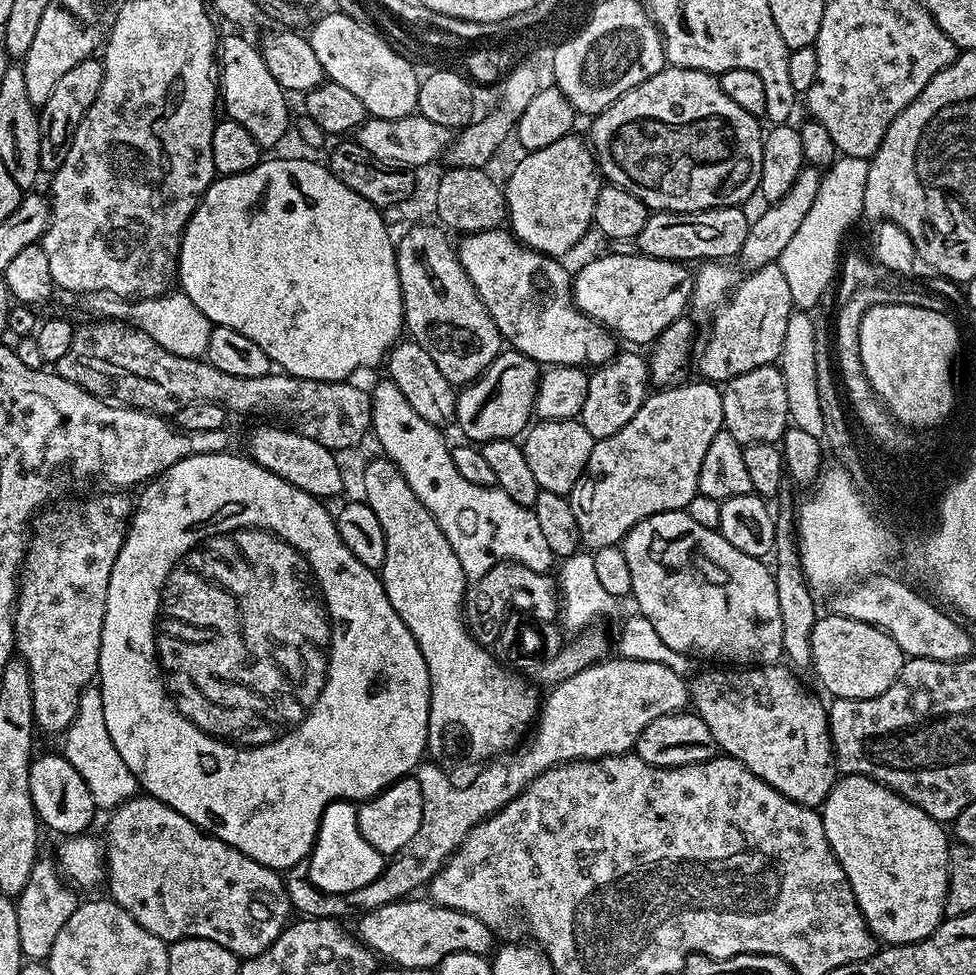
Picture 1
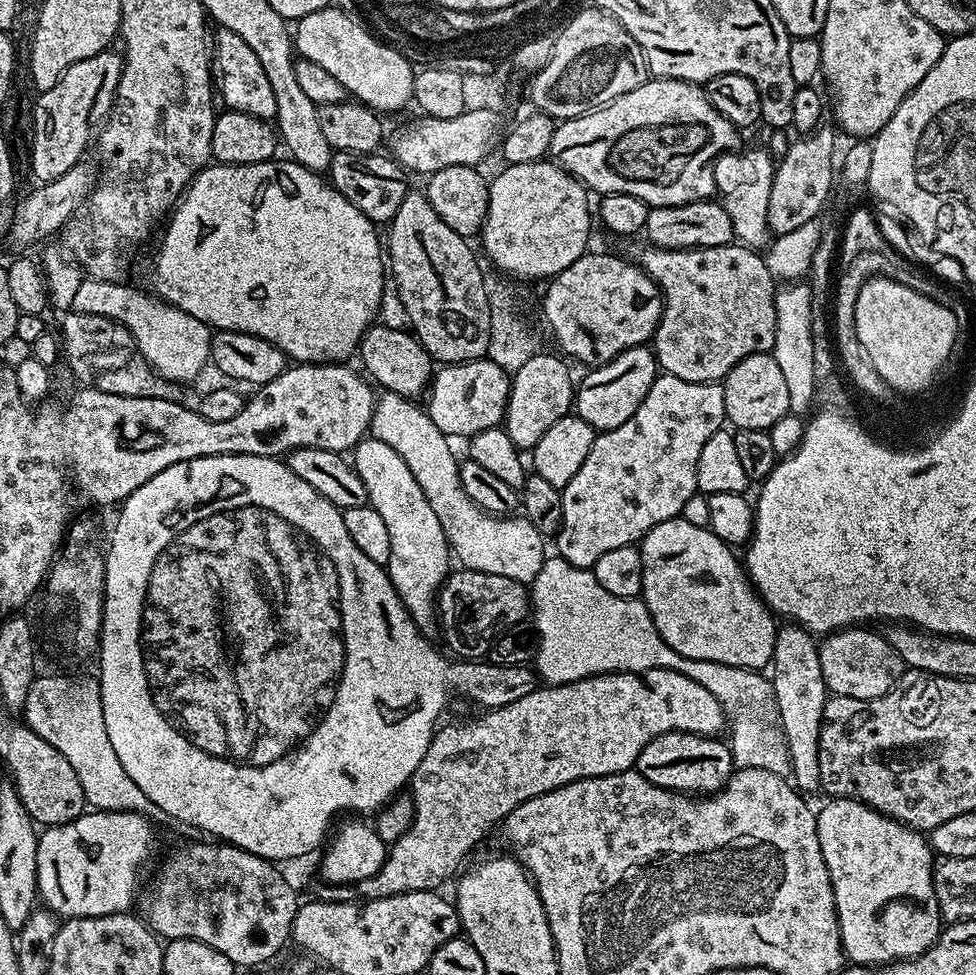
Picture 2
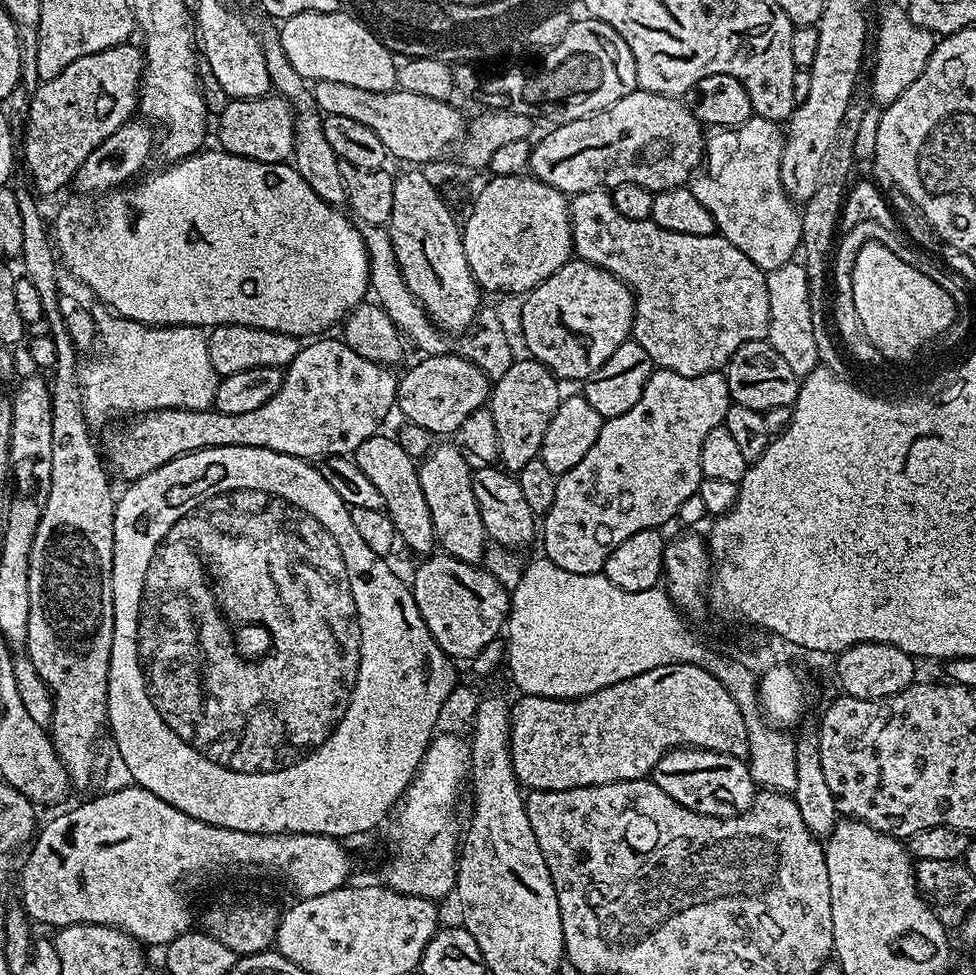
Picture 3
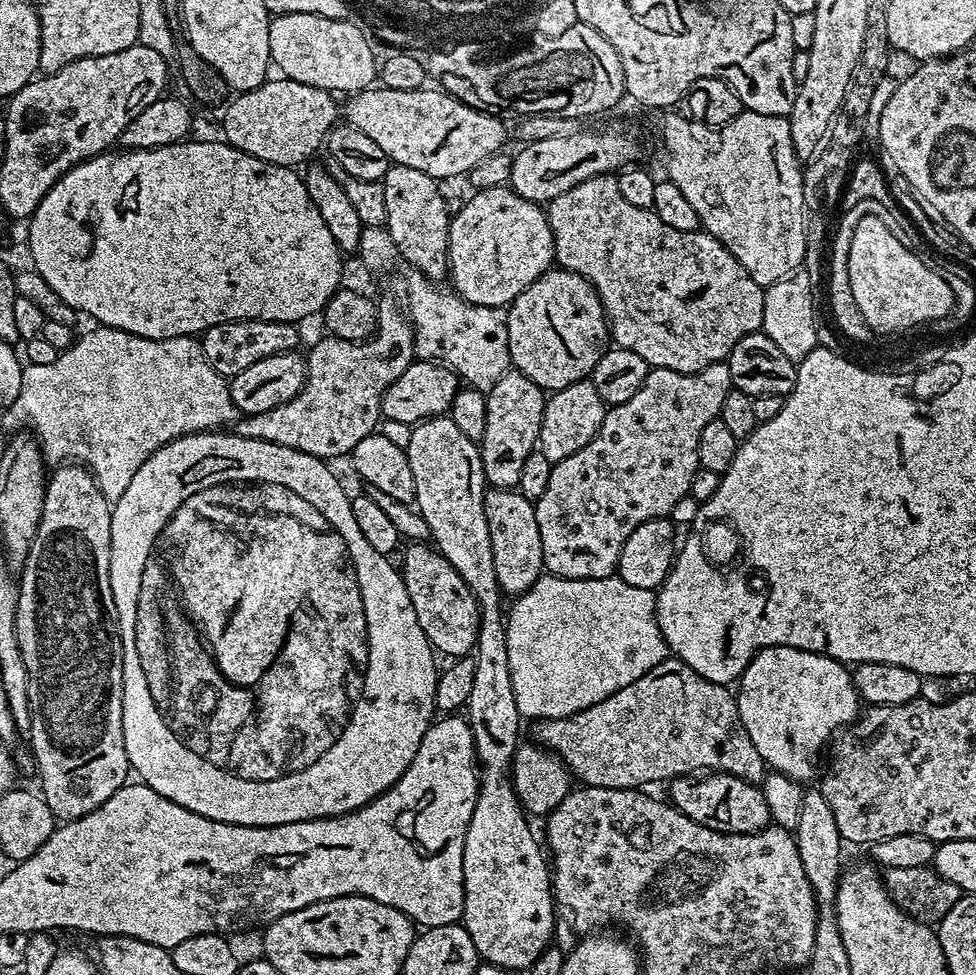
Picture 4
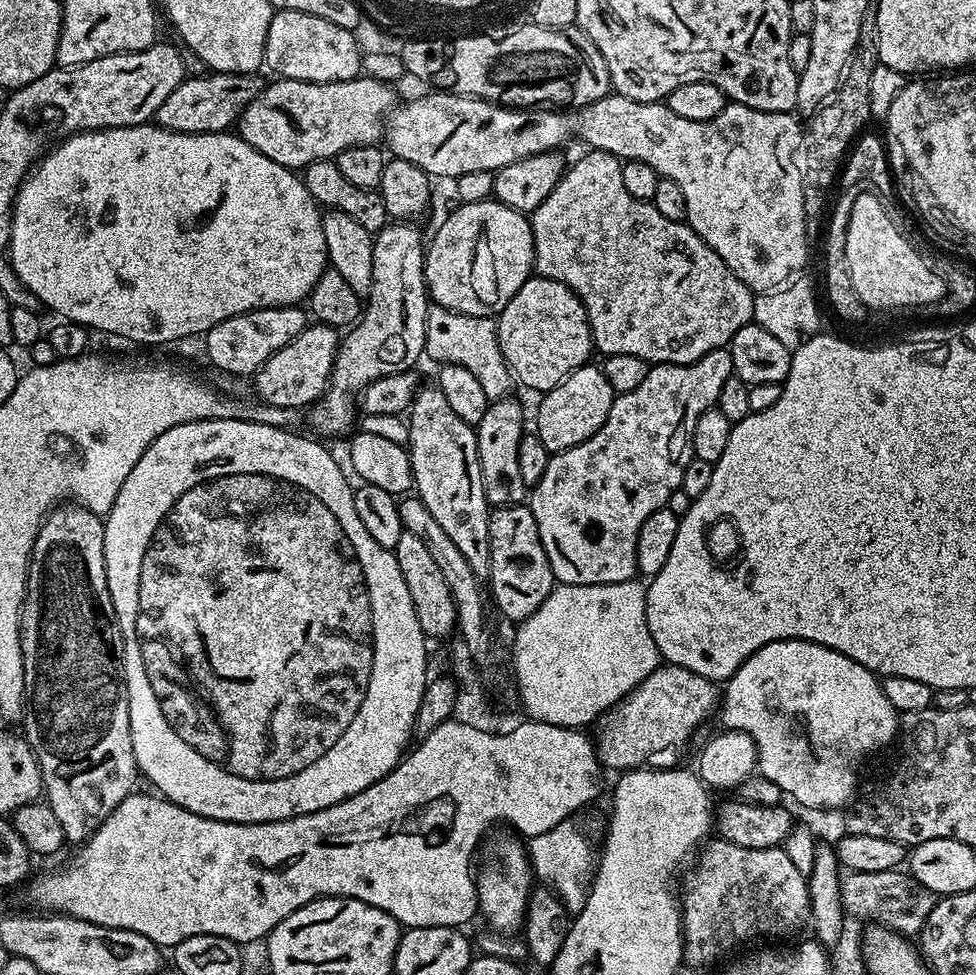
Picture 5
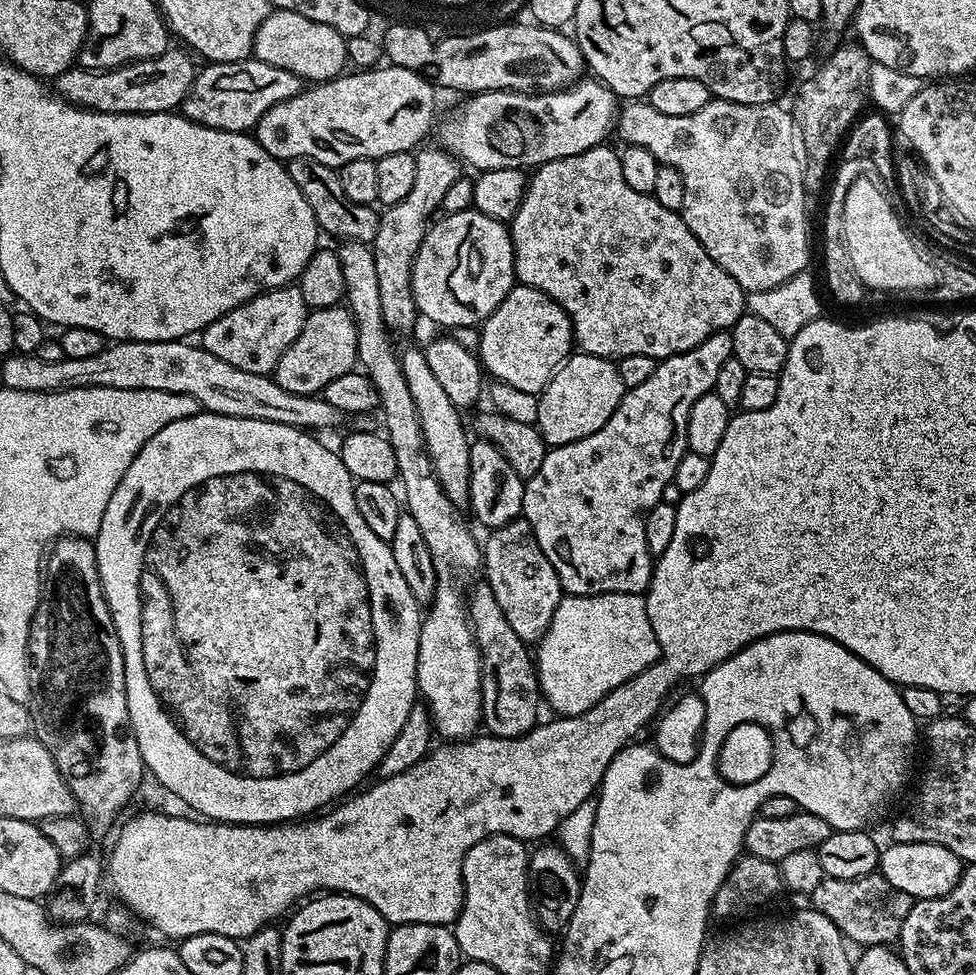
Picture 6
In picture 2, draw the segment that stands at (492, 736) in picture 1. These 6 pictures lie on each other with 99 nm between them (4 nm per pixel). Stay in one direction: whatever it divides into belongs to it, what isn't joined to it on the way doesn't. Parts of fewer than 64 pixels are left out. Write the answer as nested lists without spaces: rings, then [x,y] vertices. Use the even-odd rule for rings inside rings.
[[[375,438],[361,440],[351,449],[350,463],[362,486],[366,486],[368,507],[378,510],[382,522],[386,522],[386,530],[390,530],[390,558],[386,567],[398,598],[402,598],[415,624],[435,625],[440,589],[450,575],[450,549],[438,514],[434,514],[430,502],[426,502],[426,494],[422,494],[422,486],[418,486],[414,474],[410,474],[410,466],[406,466],[386,442]]]

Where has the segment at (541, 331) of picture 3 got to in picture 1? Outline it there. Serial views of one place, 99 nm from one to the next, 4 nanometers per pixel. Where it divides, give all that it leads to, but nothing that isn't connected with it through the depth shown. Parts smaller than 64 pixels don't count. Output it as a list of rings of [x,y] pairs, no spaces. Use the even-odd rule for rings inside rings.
[[[612,252],[582,265],[572,282],[572,303],[579,312],[584,312],[621,341],[629,340],[632,346],[648,346],[666,326],[685,315],[684,307],[687,309],[690,304],[694,276],[687,263],[632,252]]]

